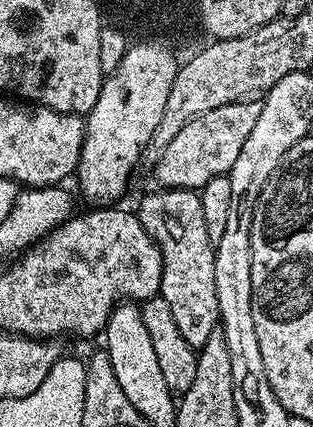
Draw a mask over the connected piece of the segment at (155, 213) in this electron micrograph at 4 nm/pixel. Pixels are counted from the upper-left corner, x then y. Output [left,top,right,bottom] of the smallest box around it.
[138,188,220,350]

